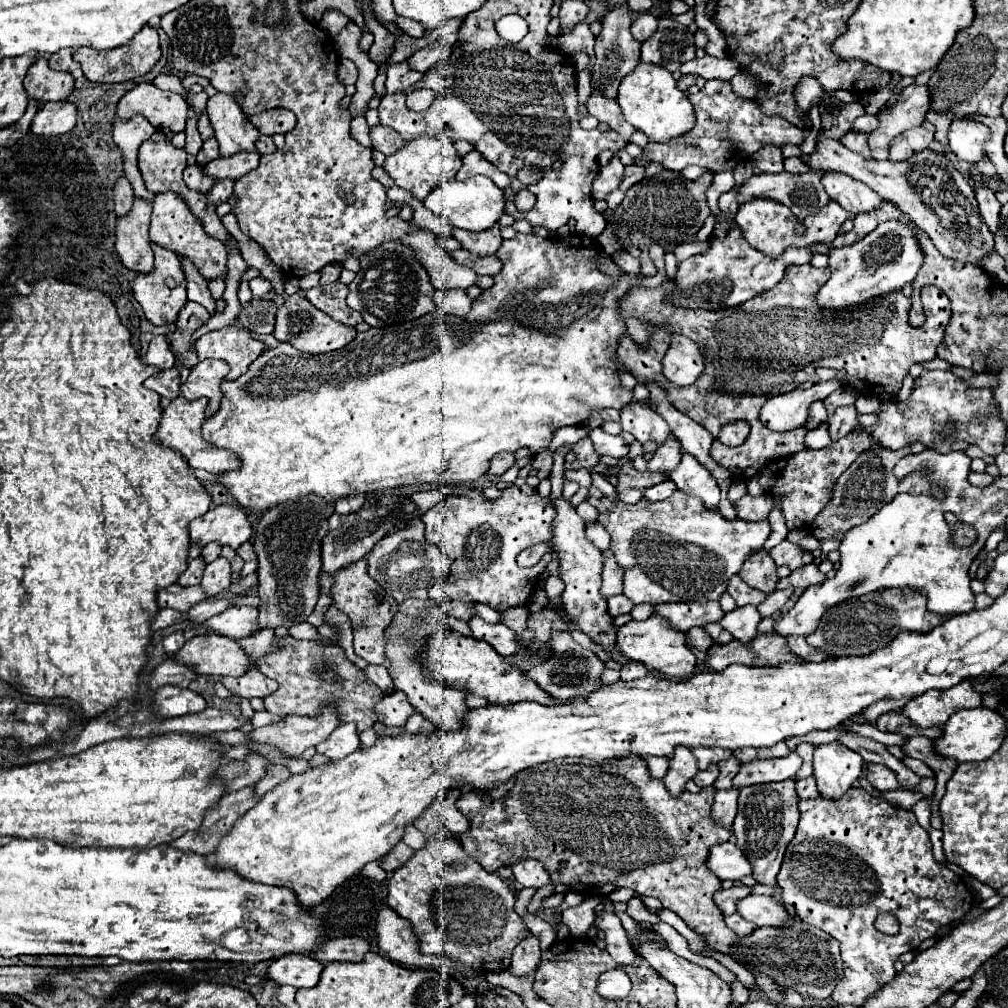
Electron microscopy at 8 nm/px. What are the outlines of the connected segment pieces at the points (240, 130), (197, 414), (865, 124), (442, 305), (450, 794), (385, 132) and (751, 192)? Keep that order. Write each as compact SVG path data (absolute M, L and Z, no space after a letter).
M217 93L209 97L207 115L215 129L215 139L223 155L233 155L233 151L255 149L253 143L259 137L259 131L243 113L237 95Z
M179 395L177 399L173 399L165 409L163 409L163 417L159 421L159 429L155 433L155 441L159 441L161 445L173 449L173 451L179 451L185 461L191 465L191 467L197 467L197 469L205 469L213 475L219 475L227 469L235 469L239 467L239 459L237 455L231 455L229 451L223 451L223 449L213 449L203 437L201 437L201 425L205 421L205 409L207 409L207 399L197 399L197 401L187 401L183 395Z
M863 115L863 117L857 117L857 119L853 121L853 129L855 129L855 131L871 133L875 127L877 127L877 119L875 119L875 115Z
M451 289L451 291L437 291L435 303L437 303L437 307L443 313L465 317L469 313L473 301L469 299L467 291L463 291L463 289Z
M449 789L439 799L435 799L421 817L415 819L415 827L427 835L431 835L431 829L447 829L453 835L461 835L469 829L469 819L459 811L457 799L461 795L461 789Z
M375 125L369 129L369 137L373 143L375 151L381 151L383 155L393 155L399 147L403 147L403 139L399 137L397 131L393 131L391 127L385 125Z
M809 169L807 173L801 173L801 175L795 175L795 173L789 173L789 171L777 173L777 175L759 173L759 175L753 175L749 181L745 181L741 185L739 195L737 195L737 201L738 203L745 203L749 199L753 199L753 197L775 199L775 201L785 203L799 219L805 219L807 215L813 215L815 211L819 211L829 201L827 193L825 193L825 187L821 183L823 175L825 175L825 171L821 171L821 169Z

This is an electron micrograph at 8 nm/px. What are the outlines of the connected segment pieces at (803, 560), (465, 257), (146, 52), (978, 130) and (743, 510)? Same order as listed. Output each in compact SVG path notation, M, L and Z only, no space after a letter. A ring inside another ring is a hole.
M787 539L781 541L777 547L773 547L769 553L777 565L787 565L791 571L813 563L813 555L809 551L805 551L799 545L787 543Z
M465 249L453 251L449 255L455 257L457 261L461 261L463 265L475 269L475 273L479 273L479 275L495 275L495 273L499 273L499 269L503 269L503 263L495 255L493 257L479 257L475 253L465 251Z
M143 27L129 45L117 47L117 49L107 49L107 51L97 51L91 47L79 47L73 53L73 59L77 63L81 63L83 73L89 81L97 81L97 83L121 83L121 81L129 81L135 79L139 75L145 75L153 69L153 65L161 59L161 47L159 47L159 35L153 27Z
M955 119L949 127L949 149L967 163L987 159L985 141L991 139L991 129L973 119Z
M761 495L761 497L741 497L737 503L737 515L745 521L761 521L767 519L769 511L775 505L775 499L771 495Z

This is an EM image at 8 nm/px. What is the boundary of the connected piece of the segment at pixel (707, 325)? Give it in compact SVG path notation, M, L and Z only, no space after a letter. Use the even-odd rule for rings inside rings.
M809 263L793 265L787 267L785 277L775 289L769 289L739 307L719 311L675 307L665 299L675 289L671 279L655 289L641 285L631 287L619 301L619 315L625 319L643 319L643 323L653 325L653 331L647 347L639 347L631 337L623 335L619 339L617 355L641 383L655 381L665 387L671 403L713 435L711 457L715 463L725 467L735 481L749 481L761 475L769 463L805 451L805 427L777 433L761 423L759 409L767 399L791 391L803 382L818 383L834 378L847 381L849 375L853 375L851 385L859 391L873 387L874 396L896 396L909 367L933 359L937 345L943 341L951 317L951 305L937 287L928 285L922 288L921 301L926 320L922 327L911 327L907 321L911 299L903 297L899 291L845 313L819 309L813 303L813 297L827 279L829 269L815 269ZM661 323L671 323L673 331L697 341L703 351L705 371L689 387L677 387L661 371L661 357L671 343L671 333L659 329ZM832 369L839 371L839 377L830 374ZM737 421L745 421L751 427L747 441L739 447L727 447L717 441L721 427Z

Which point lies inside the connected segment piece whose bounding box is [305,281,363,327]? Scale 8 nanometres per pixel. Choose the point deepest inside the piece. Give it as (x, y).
(330, 298)

